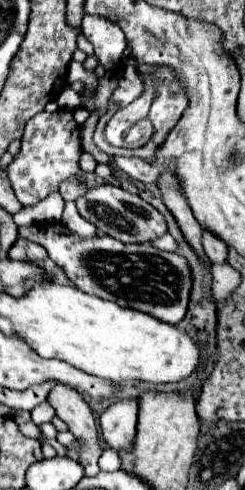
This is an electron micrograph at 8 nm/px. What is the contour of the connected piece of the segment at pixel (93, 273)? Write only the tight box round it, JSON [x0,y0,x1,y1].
[18,225,192,325]

